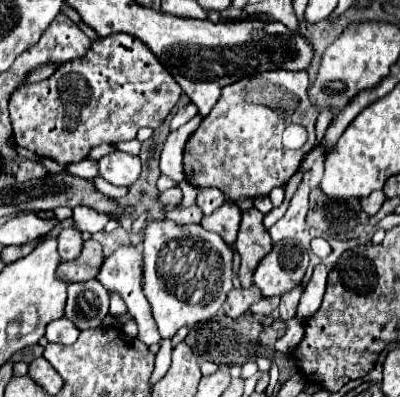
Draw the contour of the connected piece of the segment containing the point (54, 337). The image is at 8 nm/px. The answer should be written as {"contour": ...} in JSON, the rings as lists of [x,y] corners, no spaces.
{"contour":[[[61,317],[61,319],[51,321],[51,323],[47,325],[47,333],[45,333],[45,337],[47,337],[51,343],[71,345],[71,343],[75,343],[75,341],[77,341],[79,333],[81,333],[81,331],[75,327],[75,323],[73,323],[73,321],[69,321],[69,319]]]}

